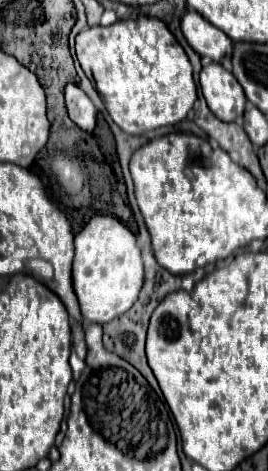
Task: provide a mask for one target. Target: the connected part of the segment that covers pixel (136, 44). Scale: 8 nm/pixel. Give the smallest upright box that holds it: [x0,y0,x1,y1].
[75,16,197,136]

